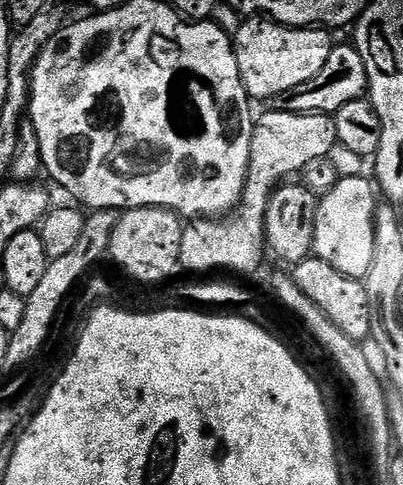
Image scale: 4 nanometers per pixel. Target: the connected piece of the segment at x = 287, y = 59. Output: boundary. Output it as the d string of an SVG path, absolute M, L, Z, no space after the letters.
M267 16L245 17L234 36L234 49L249 99L271 100L282 96L282 92L290 92L290 88L298 88L298 84L306 84L306 80L314 80L326 60L330 60L334 39L327 33L331 34L324 28L284 26Z

